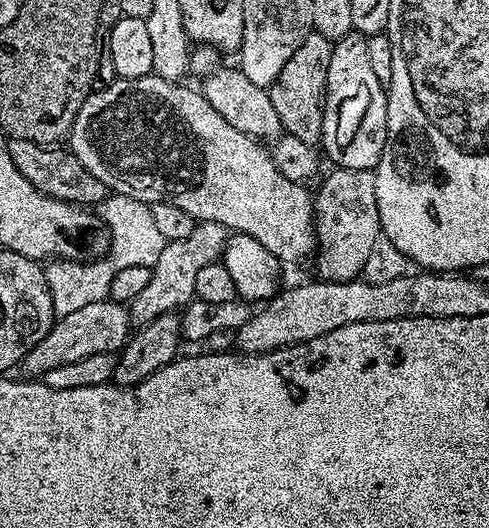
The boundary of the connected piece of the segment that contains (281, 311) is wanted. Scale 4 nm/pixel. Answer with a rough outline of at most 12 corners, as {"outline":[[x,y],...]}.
{"outline":[[370,280],[284,288],[236,330],[242,354],[369,318]]}

